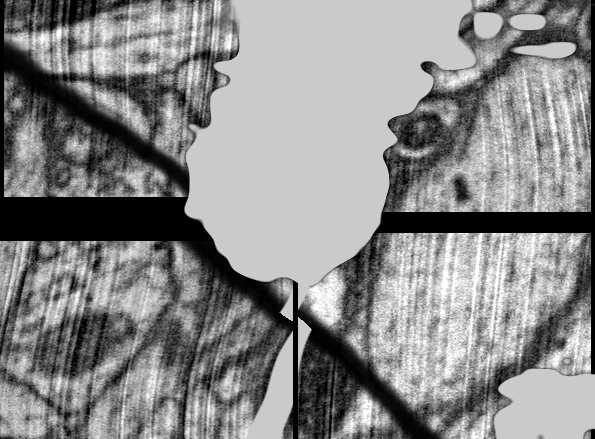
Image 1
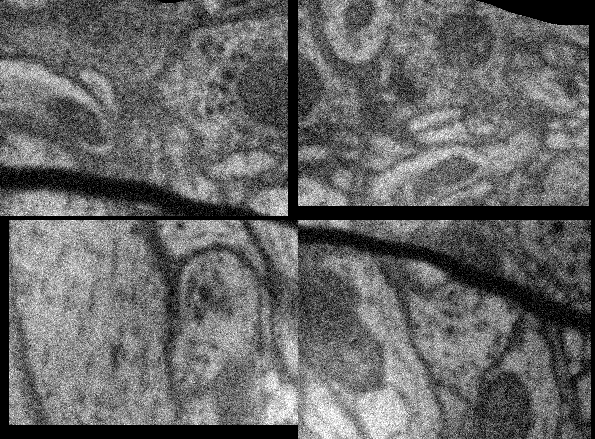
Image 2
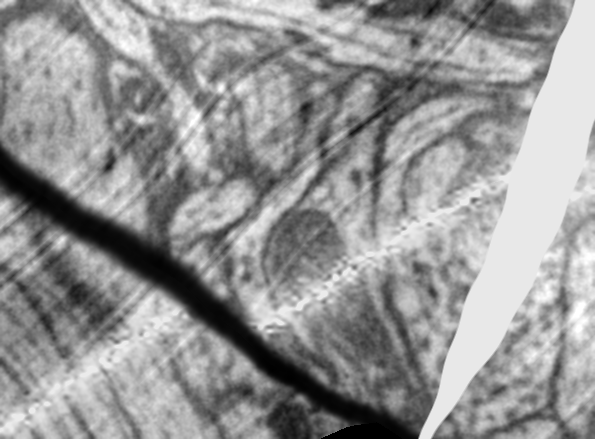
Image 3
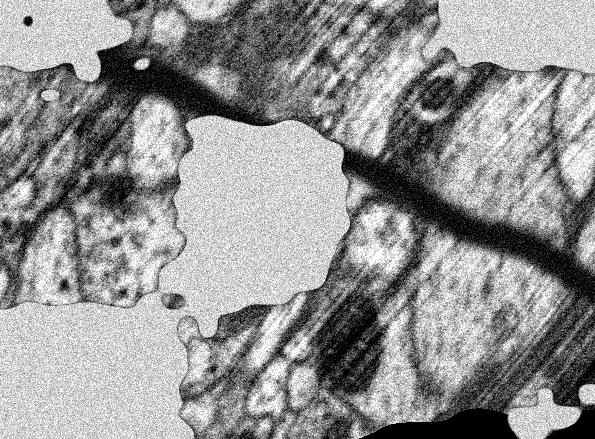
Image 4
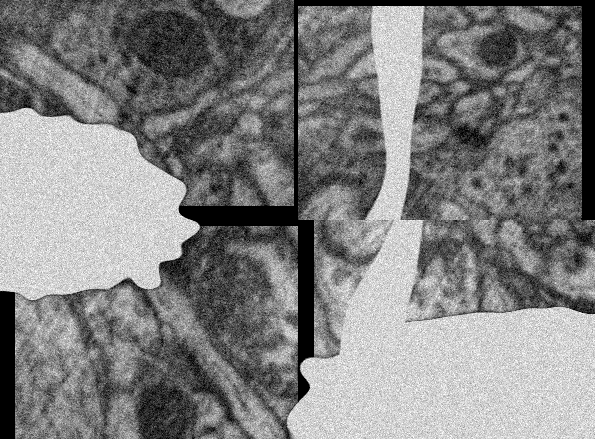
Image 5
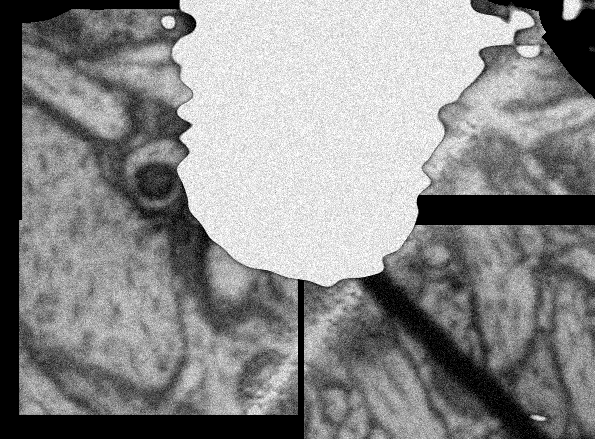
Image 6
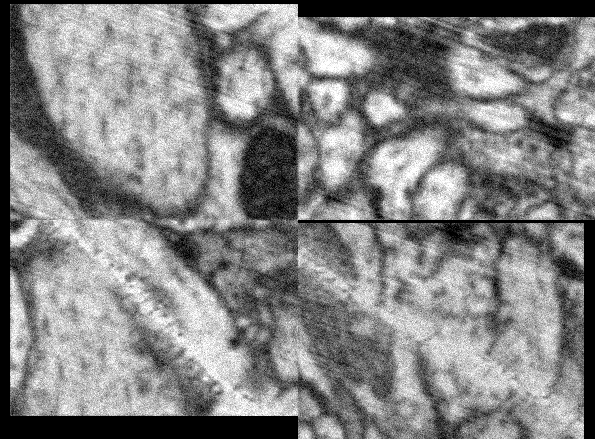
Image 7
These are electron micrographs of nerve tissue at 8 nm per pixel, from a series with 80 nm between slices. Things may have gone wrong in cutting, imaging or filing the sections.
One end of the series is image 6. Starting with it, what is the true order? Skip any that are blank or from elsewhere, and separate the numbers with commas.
6, 1, 3, 7, 4, 5, 2

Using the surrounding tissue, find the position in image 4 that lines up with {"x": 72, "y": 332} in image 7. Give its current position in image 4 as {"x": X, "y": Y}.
{"x": 511, "y": 119}

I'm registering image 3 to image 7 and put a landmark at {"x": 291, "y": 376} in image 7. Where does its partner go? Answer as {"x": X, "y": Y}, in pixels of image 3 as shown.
{"x": 268, "y": 184}

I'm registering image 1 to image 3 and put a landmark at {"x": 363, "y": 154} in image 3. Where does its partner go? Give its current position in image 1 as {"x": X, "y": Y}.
{"x": 172, "y": 145}

